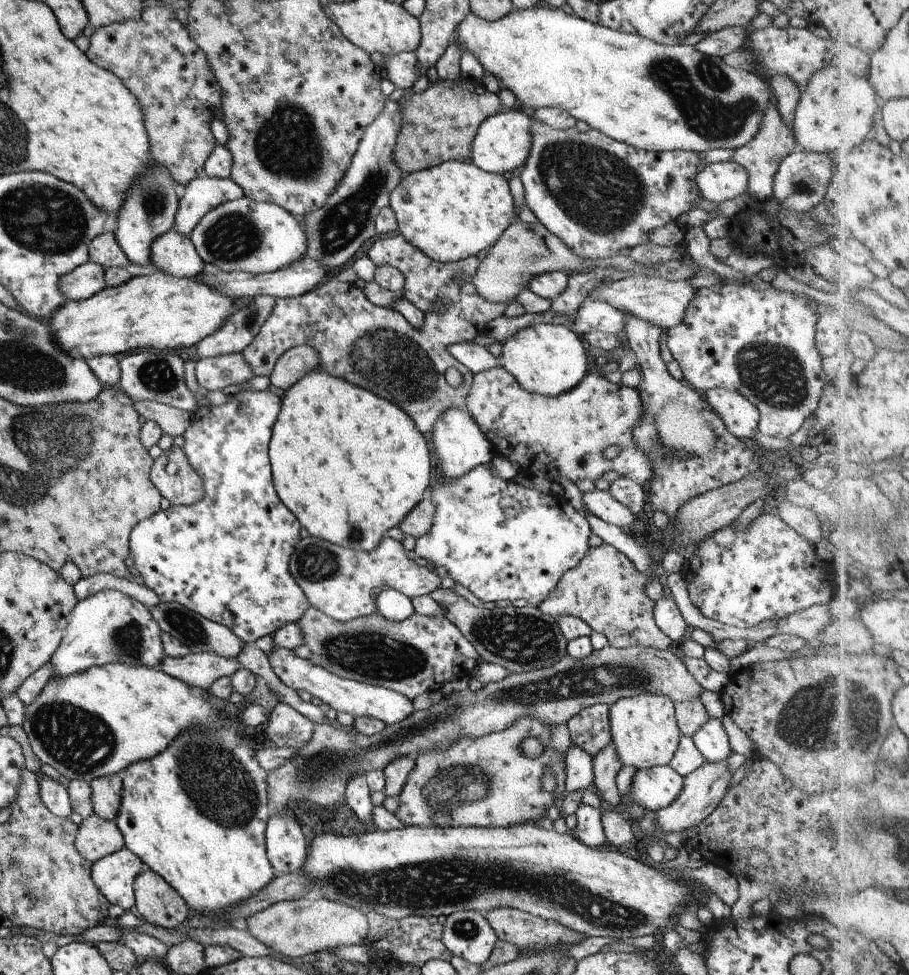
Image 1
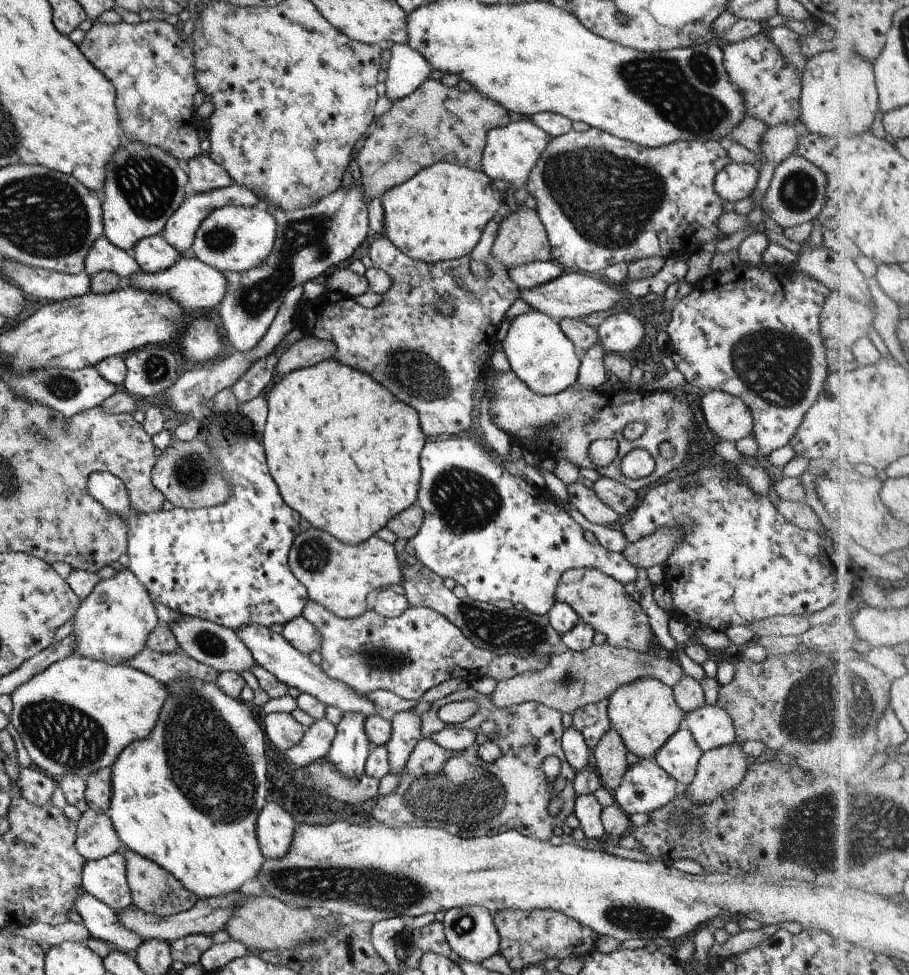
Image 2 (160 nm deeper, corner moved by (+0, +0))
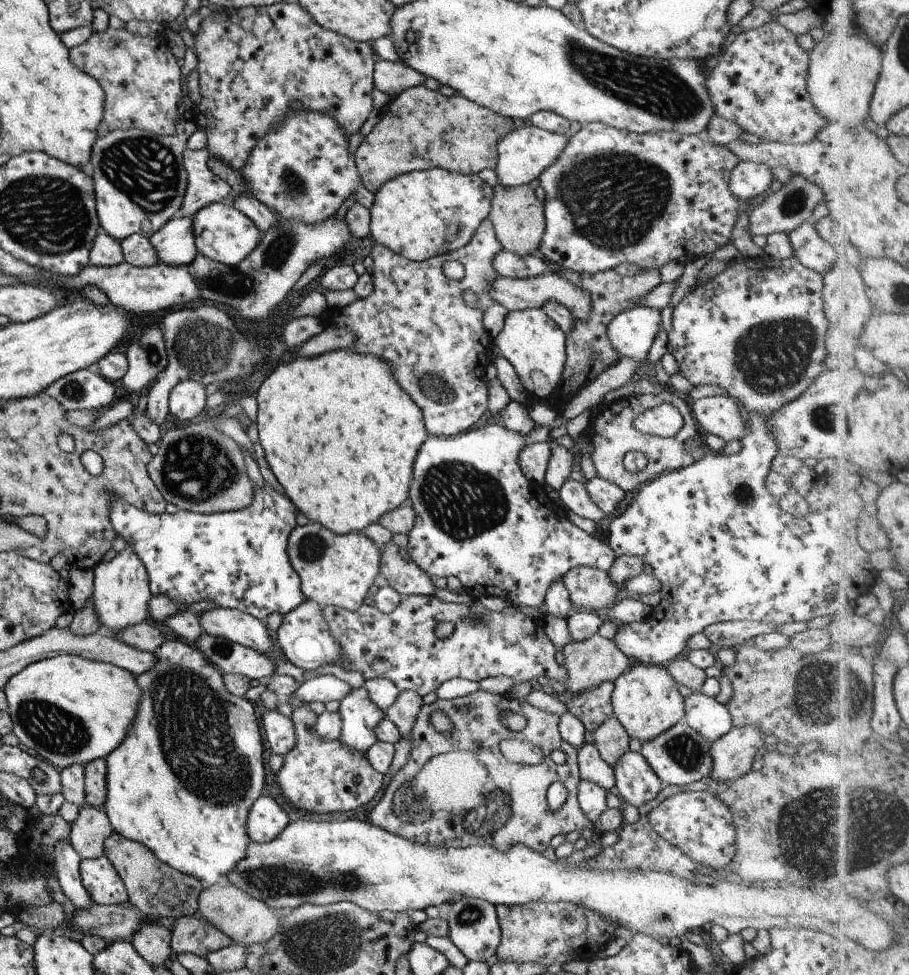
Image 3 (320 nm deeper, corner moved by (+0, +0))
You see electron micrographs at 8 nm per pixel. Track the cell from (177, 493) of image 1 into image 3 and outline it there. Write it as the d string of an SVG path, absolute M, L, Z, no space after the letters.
M209 414L199 421L190 421L180 427L169 428L157 442L157 453L147 463L146 471L159 494L166 503L171 503L178 510L210 515L227 511L238 511L251 504L254 483L245 473L243 453L240 446L230 437L223 435L213 424L220 414Z

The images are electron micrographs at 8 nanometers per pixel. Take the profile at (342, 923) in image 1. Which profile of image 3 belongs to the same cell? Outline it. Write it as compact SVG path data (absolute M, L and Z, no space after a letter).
M217 882L203 887L198 894L198 910L192 916L208 920L216 929L226 934L233 943L247 946L271 938L279 926L280 911L270 909L264 902L254 899L229 882Z

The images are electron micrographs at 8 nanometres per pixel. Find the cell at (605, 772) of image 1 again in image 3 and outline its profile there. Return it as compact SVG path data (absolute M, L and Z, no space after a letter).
M613 714L594 728L592 736L598 753L611 768L614 766L614 760L628 750L630 738Z

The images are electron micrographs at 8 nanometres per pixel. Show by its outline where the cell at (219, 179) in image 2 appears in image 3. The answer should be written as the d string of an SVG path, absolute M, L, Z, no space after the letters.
M186 147L183 150L186 189L178 210L179 216L191 217L208 204L226 202L231 198L230 186L208 169L208 158L209 153L205 147L197 150Z

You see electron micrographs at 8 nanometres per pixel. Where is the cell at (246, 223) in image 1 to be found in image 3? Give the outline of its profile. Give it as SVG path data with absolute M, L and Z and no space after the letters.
M219 201L192 214L192 235L197 253L225 266L236 266L259 242L261 233L249 218L241 214L229 201Z

